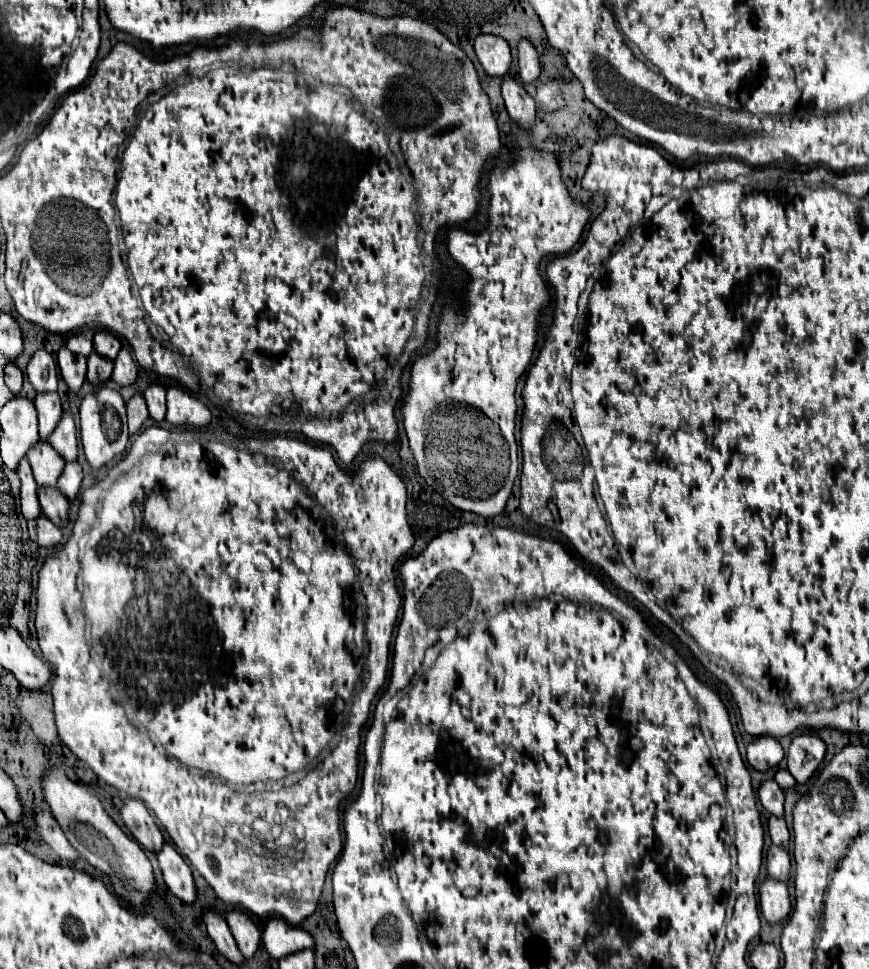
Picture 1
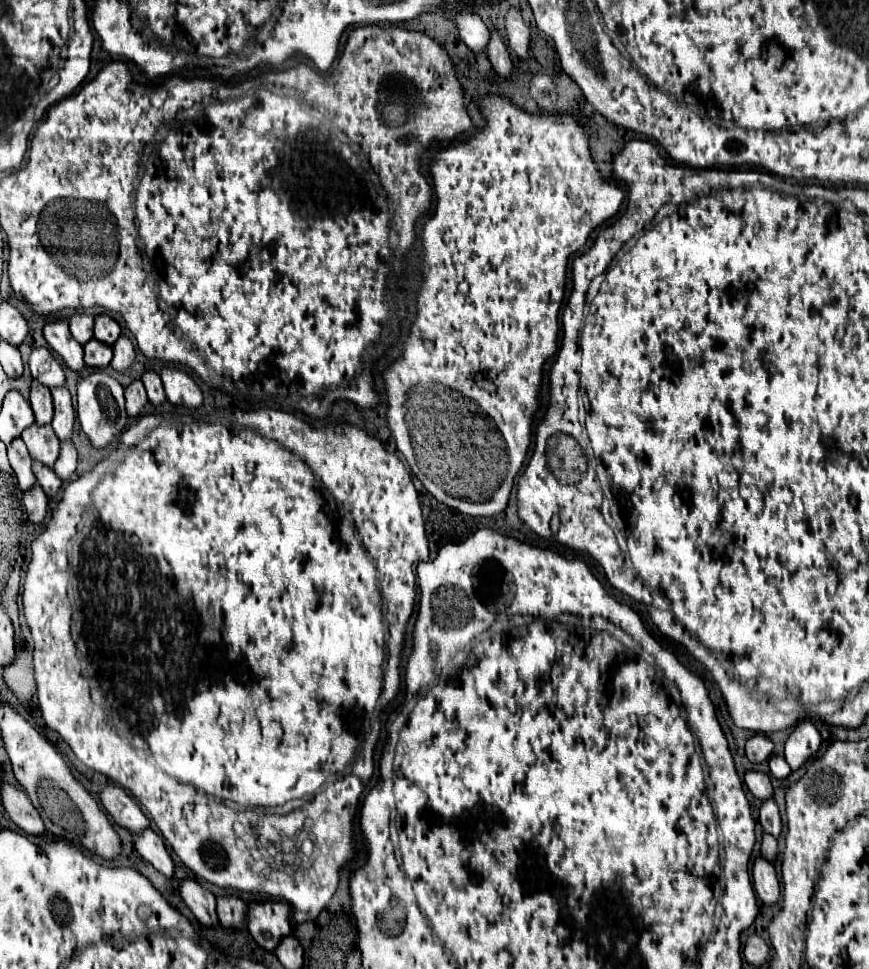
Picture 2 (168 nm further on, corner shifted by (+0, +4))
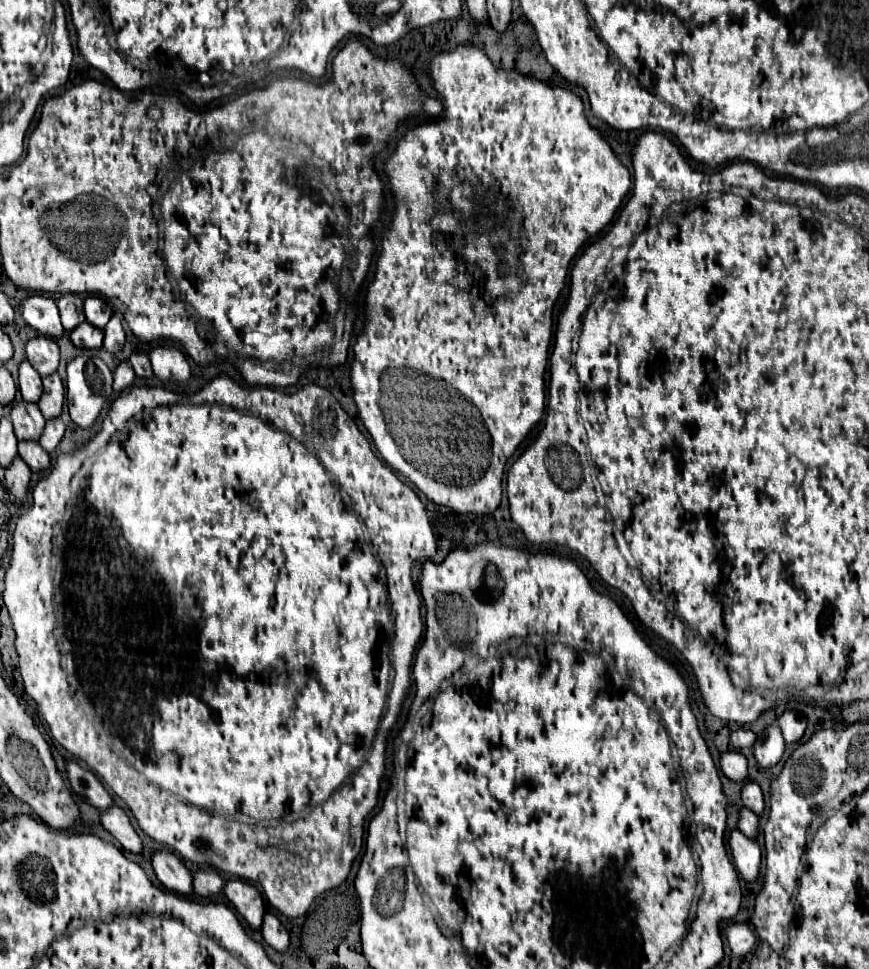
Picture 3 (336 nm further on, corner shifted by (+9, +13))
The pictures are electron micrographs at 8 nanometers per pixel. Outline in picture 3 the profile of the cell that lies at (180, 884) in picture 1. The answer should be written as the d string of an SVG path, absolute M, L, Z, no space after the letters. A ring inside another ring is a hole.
M110 805L108 809L102 809L100 823L126 851L132 851L132 853L142 851L142 841L138 833L134 831L128 815L118 805Z

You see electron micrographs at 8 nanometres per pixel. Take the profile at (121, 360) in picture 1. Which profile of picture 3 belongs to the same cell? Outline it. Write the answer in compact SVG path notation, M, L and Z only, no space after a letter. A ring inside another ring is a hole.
M114 315L104 327L104 349L110 353L120 353L124 347L124 341L126 341L126 335L122 329L122 321L118 315Z

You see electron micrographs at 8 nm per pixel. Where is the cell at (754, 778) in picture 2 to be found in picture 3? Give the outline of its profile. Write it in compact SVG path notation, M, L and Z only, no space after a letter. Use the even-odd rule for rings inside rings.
M736 751L722 753L720 755L720 769L730 781L738 781L738 783L746 781L748 765L746 765L746 757L742 753L736 753Z

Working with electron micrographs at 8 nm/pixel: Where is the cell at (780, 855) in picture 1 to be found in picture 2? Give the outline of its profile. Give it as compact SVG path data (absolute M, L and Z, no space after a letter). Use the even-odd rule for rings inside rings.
M769 834L763 836L763 842L761 842L761 854L765 860L769 862L775 862L775 856L777 856L777 840Z

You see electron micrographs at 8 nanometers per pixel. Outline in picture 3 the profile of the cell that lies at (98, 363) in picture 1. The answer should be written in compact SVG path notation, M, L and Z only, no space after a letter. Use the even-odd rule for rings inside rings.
M80 323L70 333L70 339L76 347L82 347L82 349L100 349L102 347L102 331L90 323Z

